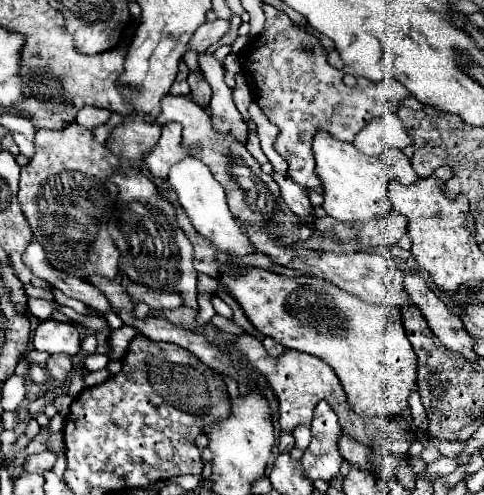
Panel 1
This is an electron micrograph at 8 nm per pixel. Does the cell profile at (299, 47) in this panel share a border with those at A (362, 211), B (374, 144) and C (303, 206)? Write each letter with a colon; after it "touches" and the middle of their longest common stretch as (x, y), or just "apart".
A: touches (313, 154)
B: touches (365, 126)
C: touches (296, 182)

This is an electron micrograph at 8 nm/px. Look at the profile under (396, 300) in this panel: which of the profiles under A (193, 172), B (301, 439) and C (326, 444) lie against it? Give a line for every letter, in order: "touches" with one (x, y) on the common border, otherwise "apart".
A: touches (248, 238)
B: apart
C: apart

